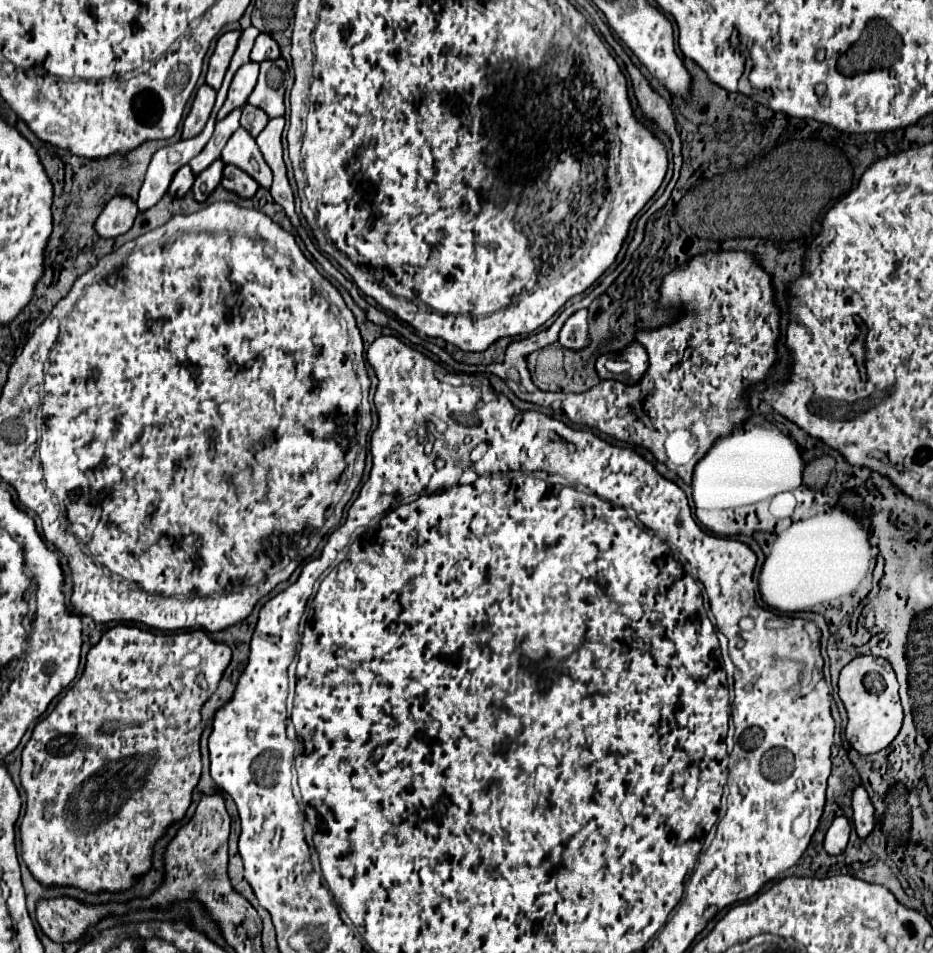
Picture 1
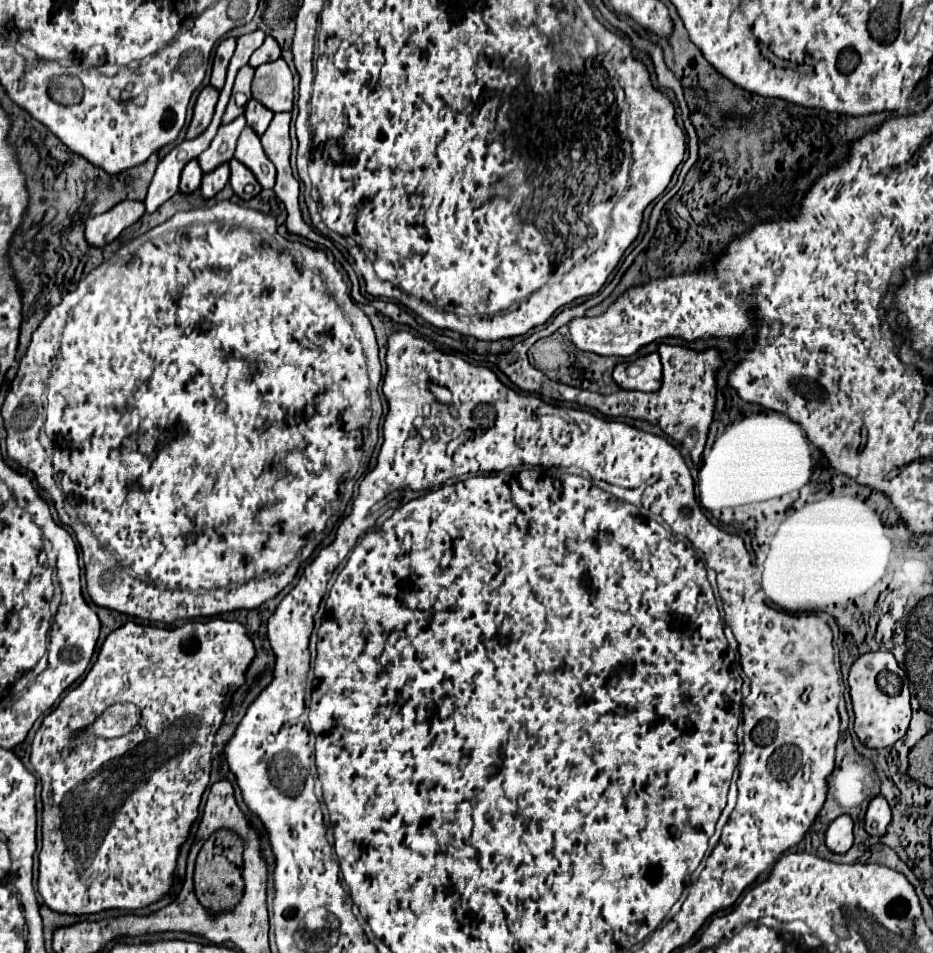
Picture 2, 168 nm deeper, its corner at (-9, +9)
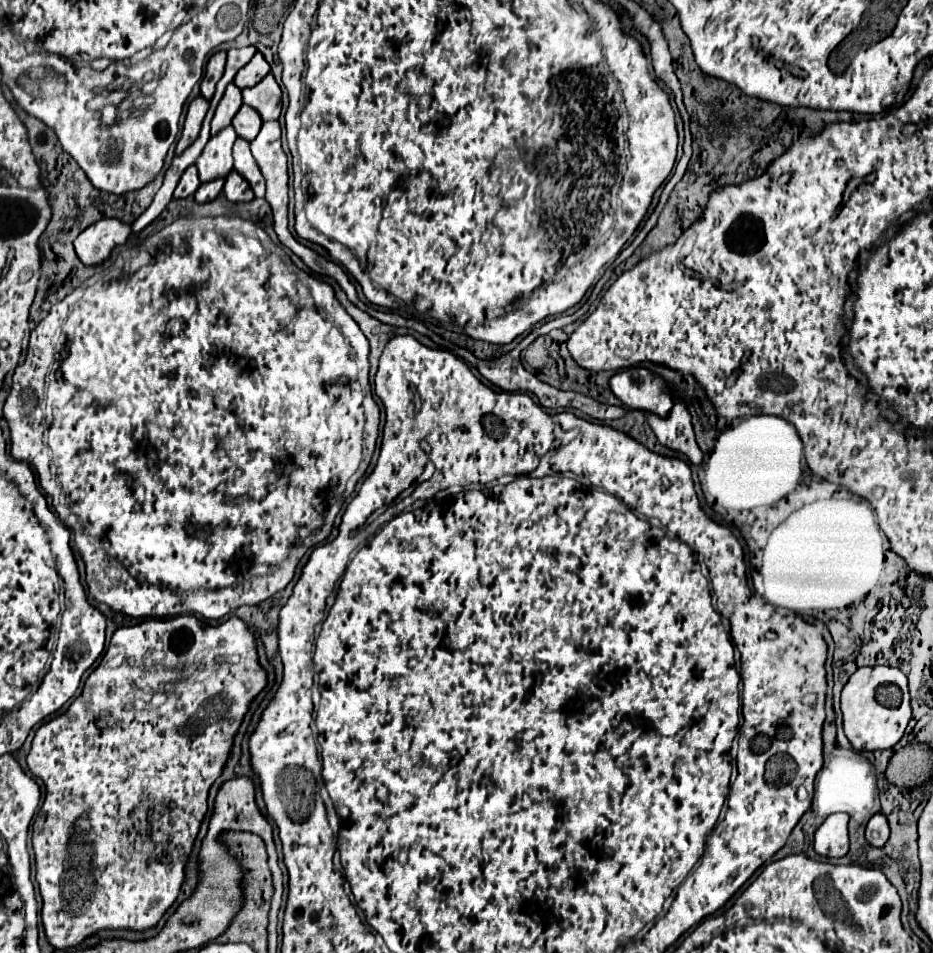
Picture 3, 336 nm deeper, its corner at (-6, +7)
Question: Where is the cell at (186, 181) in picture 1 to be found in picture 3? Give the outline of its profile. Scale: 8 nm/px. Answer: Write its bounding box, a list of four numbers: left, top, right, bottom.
[174,166,200,198]

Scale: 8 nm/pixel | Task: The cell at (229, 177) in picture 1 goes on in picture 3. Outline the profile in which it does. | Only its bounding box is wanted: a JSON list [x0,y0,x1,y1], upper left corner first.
[224,172,254,202]

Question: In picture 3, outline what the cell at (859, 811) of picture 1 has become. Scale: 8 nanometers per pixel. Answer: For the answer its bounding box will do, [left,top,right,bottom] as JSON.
[866,814,890,848]

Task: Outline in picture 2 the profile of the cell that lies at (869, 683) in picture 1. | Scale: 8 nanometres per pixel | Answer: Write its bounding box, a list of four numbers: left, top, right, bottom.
[849,652,911,748]

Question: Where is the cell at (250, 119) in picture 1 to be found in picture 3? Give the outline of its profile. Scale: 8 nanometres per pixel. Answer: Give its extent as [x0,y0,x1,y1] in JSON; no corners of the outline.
[232,104,262,142]

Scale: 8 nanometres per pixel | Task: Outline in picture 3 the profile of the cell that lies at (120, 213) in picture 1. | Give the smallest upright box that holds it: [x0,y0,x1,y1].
[74,218,130,266]

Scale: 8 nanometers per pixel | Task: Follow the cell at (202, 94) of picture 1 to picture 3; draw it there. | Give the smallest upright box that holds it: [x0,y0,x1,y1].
[176,96,208,154]

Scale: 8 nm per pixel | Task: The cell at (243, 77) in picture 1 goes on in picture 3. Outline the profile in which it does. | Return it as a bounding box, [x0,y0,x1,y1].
[210,84,242,136]

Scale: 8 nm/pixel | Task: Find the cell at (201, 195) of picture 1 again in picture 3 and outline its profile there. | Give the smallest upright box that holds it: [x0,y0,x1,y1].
[194,180,224,204]

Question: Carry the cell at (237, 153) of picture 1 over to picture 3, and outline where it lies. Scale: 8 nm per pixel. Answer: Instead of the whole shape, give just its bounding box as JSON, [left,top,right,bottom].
[232,138,264,198]

